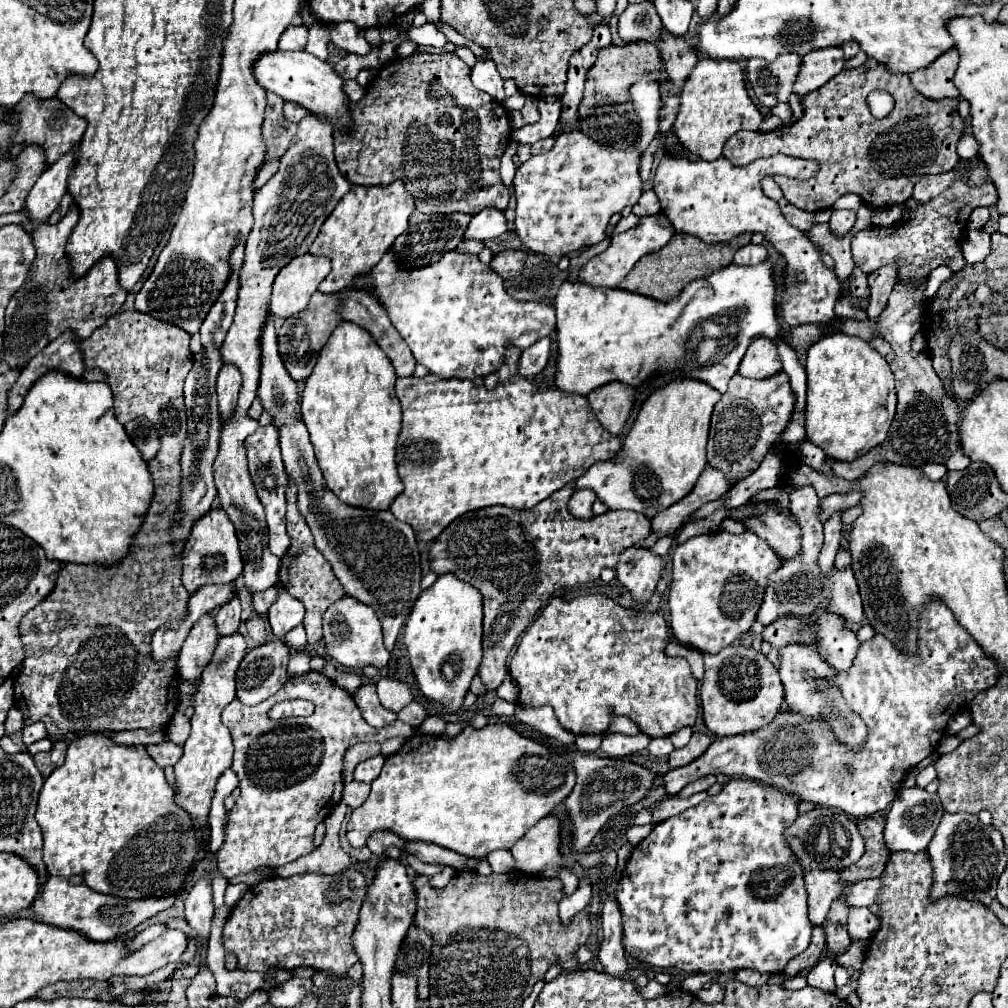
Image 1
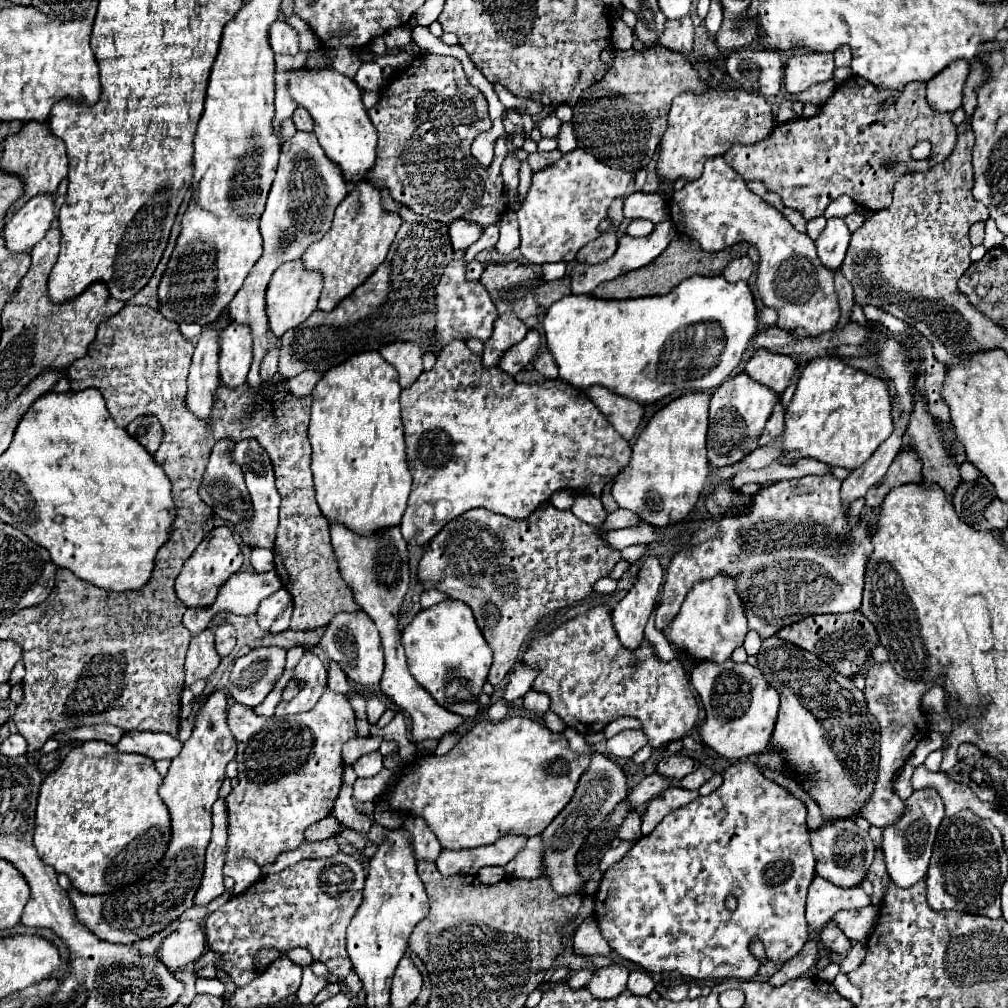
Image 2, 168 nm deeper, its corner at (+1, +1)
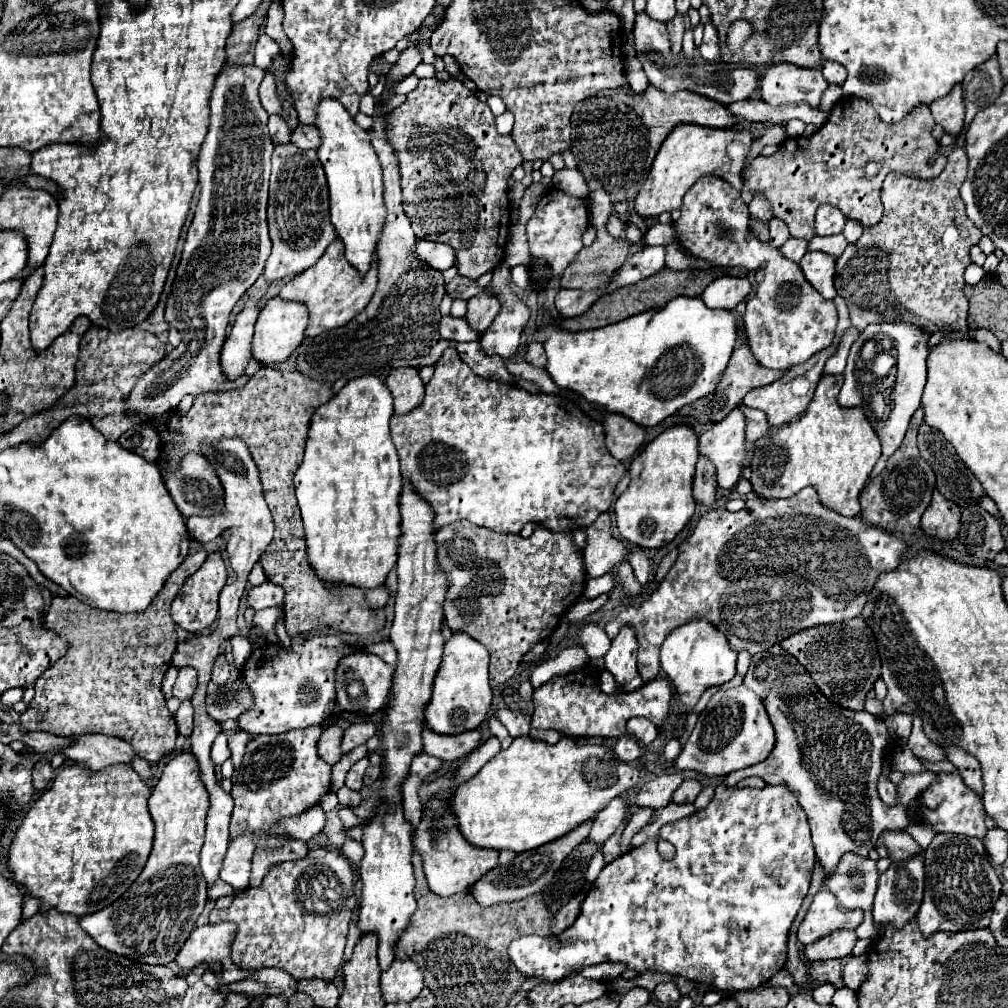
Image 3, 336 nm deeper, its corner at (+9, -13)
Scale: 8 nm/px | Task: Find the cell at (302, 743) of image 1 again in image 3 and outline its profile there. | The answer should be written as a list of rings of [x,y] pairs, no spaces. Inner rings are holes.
[[[311,725],[305,729],[291,729],[291,731],[279,733],[279,735],[251,735],[245,731],[233,731],[229,735],[231,761],[235,765],[235,771],[231,777],[231,781],[233,781],[231,797],[235,801],[235,809],[231,813],[231,823],[229,823],[231,839],[251,833],[257,849],[259,847],[271,847],[271,849],[283,847],[287,839],[267,835],[269,829],[287,817],[297,817],[299,813],[319,805],[319,801],[329,793],[329,785],[331,785],[331,765],[327,765],[323,759],[319,759],[319,749],[317,749],[317,741],[319,741],[321,733],[323,733],[321,725]]]

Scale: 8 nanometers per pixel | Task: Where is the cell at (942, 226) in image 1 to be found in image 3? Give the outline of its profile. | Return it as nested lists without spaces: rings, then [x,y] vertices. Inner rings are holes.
[[[953,149],[949,153],[947,167],[943,173],[931,181],[891,173],[883,181],[880,199],[885,205],[883,219],[867,227],[859,241],[849,243],[841,257],[837,257],[837,273],[835,287],[837,293],[845,299],[851,315],[853,327],[863,331],[869,323],[877,321],[905,321],[919,323],[923,331],[931,331],[931,335],[939,329],[949,329],[949,333],[963,335],[977,343],[987,343],[995,353],[1001,353],[1001,343],[987,329],[971,329],[967,325],[967,297],[963,295],[963,271],[971,263],[969,249],[979,243],[983,237],[981,231],[967,219],[963,201],[959,197],[959,189],[967,177],[967,155],[965,149]]]

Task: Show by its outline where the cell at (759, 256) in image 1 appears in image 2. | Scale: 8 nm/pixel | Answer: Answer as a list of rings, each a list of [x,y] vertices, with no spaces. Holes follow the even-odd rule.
[[[739,257],[735,261],[731,261],[725,269],[723,269],[723,277],[729,281],[729,283],[737,283],[737,281],[747,281],[753,273],[753,263],[749,261],[749,257]]]

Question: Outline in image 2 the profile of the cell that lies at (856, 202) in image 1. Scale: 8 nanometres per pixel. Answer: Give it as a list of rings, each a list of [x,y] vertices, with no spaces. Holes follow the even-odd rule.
[[[837,197],[835,201],[831,201],[831,205],[825,209],[825,217],[831,219],[831,217],[847,217],[849,213],[853,213],[857,209],[855,201],[851,201],[849,197]]]

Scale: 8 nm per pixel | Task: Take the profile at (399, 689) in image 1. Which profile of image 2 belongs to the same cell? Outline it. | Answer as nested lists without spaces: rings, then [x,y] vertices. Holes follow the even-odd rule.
[[[371,697],[369,701],[367,701],[367,721],[369,721],[369,725],[377,725],[377,721],[379,721],[379,717],[385,713],[385,703],[379,699],[379,697]]]

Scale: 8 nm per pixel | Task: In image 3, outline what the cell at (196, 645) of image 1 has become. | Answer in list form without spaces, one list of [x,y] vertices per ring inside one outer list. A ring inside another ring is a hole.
[[[193,667],[179,669],[179,677],[177,677],[175,687],[173,687],[173,697],[181,699],[181,701],[191,699],[195,689],[197,689],[197,671]]]

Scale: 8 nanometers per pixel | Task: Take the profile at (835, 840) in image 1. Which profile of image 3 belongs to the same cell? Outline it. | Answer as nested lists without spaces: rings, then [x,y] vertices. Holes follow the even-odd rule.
[[[843,855],[839,867],[823,879],[823,885],[837,897],[847,909],[863,909],[865,917],[871,917],[873,895],[877,889],[875,861],[861,855]]]

